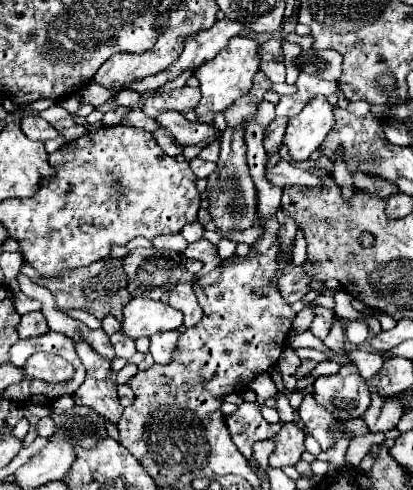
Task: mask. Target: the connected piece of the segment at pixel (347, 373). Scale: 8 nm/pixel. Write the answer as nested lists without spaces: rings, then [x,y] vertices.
[[[341,364],[333,376],[319,376],[313,382],[313,398],[339,420],[361,418],[371,402],[365,378],[353,364]]]

